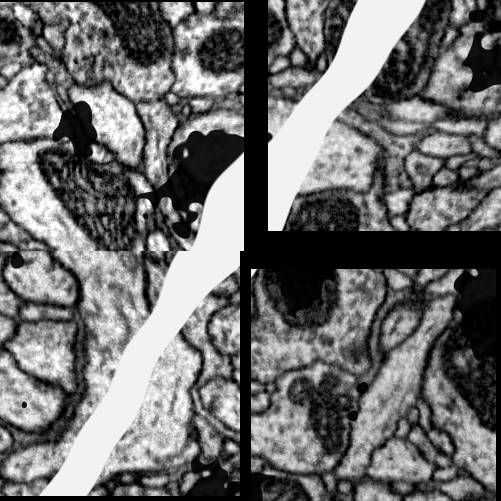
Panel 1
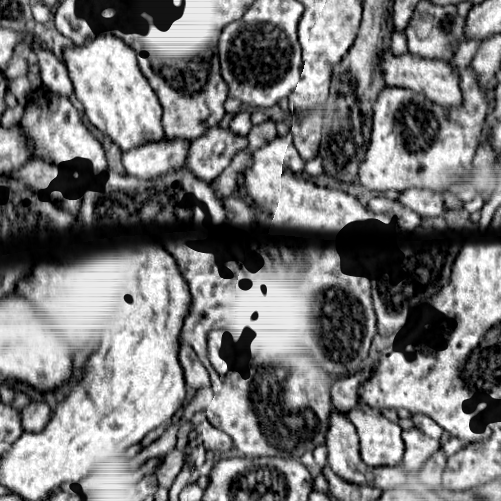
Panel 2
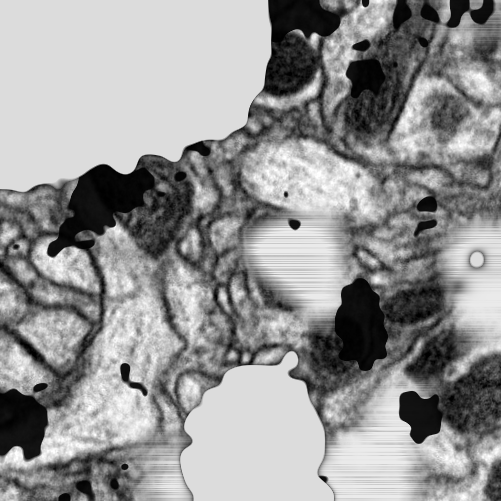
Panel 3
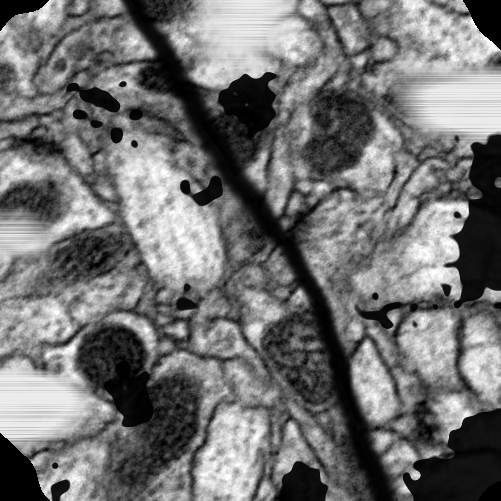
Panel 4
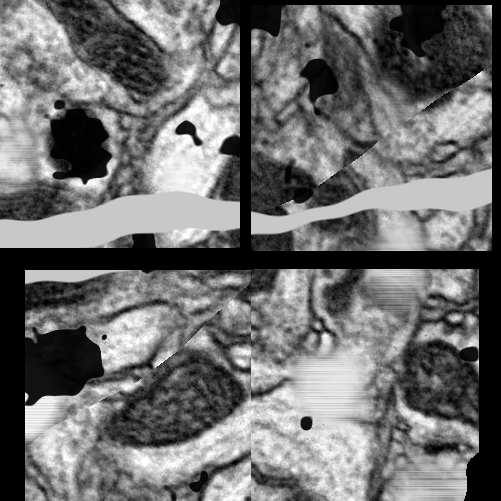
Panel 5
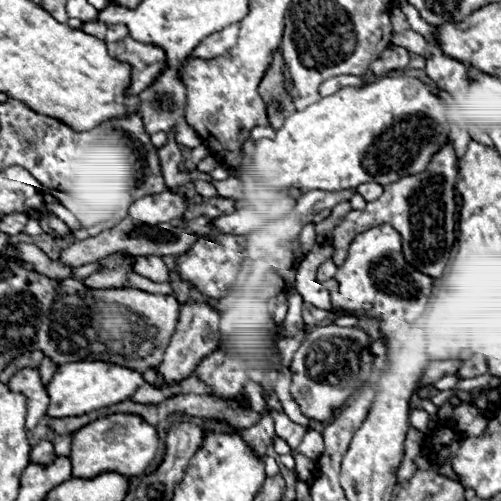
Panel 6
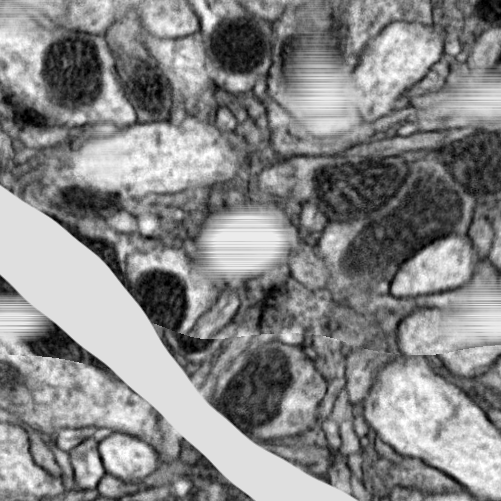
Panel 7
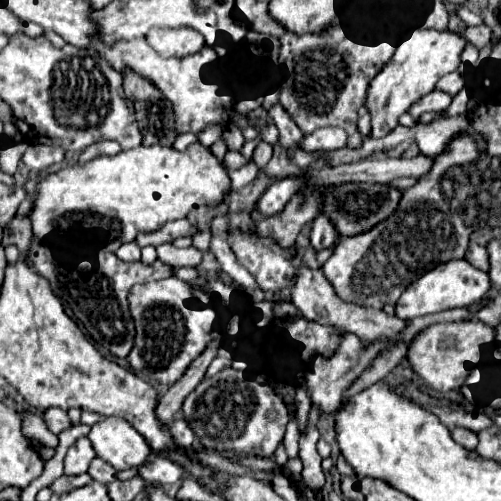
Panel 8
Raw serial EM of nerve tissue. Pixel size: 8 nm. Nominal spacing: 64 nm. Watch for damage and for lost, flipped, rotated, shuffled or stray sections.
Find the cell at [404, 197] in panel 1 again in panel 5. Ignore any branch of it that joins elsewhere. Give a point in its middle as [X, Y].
[268, 120]

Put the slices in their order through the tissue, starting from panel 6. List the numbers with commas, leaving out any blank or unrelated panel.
6, 8, 7, 4, 2, 3, 5, 1

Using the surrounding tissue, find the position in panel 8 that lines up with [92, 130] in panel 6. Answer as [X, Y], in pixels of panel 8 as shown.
[324, 43]

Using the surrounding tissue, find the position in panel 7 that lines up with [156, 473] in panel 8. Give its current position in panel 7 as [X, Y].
[167, 487]

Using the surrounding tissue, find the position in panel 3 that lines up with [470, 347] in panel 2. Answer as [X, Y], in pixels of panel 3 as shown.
[461, 377]

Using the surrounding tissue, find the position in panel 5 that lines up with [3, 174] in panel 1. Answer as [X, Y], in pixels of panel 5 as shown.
[111, 479]

